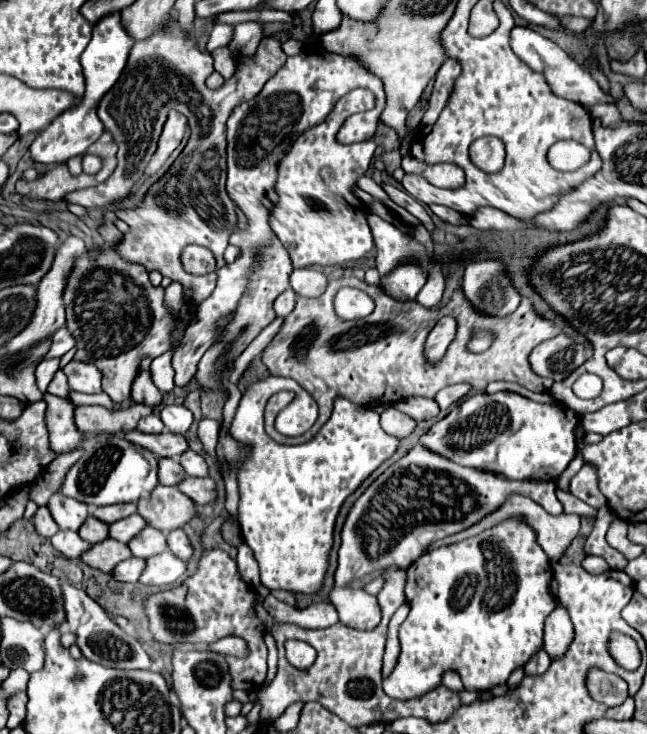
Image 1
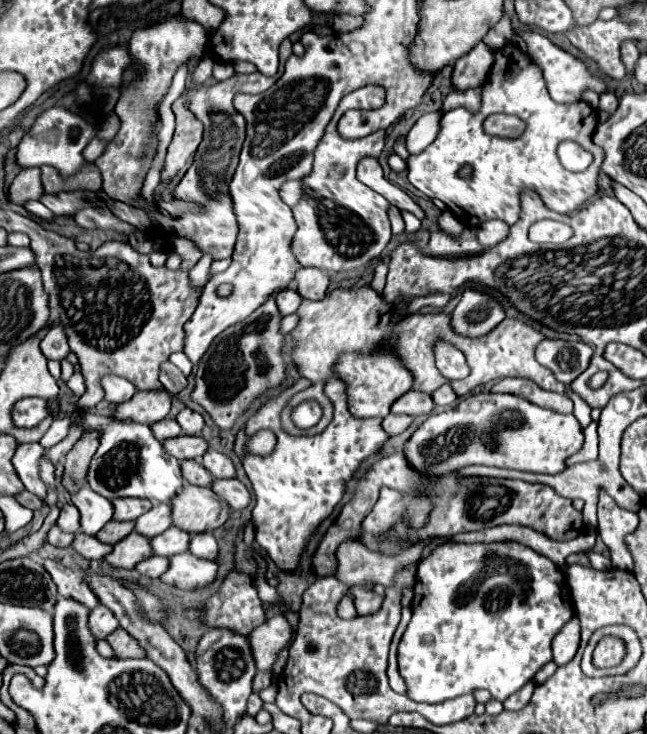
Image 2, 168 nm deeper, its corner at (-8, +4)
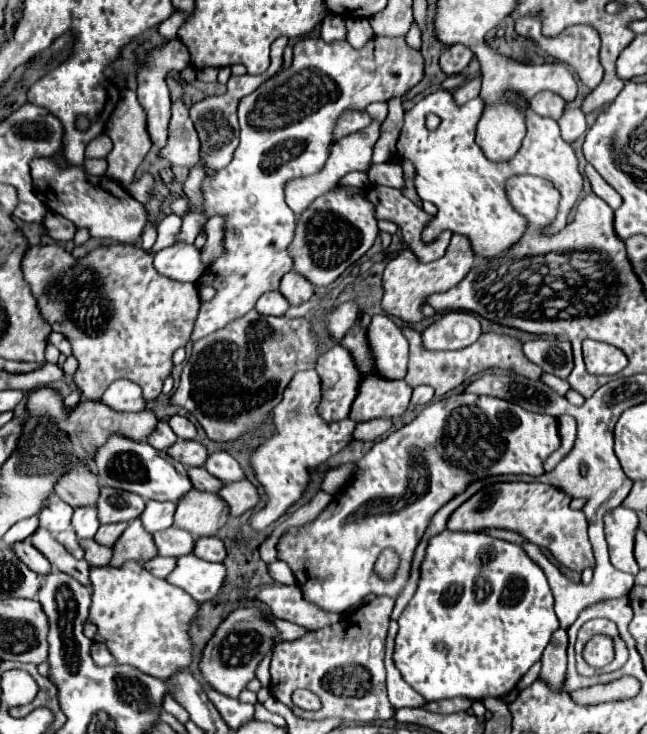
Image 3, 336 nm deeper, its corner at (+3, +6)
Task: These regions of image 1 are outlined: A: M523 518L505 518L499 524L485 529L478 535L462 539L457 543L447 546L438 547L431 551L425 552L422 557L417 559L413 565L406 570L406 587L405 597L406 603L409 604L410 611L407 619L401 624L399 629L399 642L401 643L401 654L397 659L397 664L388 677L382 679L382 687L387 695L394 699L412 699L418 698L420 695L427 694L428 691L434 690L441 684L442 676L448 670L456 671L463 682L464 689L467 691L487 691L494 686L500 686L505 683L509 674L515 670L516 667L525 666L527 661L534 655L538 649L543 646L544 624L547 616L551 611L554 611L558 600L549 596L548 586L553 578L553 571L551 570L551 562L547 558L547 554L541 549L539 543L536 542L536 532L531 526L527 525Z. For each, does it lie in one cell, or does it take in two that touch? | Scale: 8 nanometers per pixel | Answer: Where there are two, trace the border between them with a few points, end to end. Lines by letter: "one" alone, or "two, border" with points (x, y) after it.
A: one

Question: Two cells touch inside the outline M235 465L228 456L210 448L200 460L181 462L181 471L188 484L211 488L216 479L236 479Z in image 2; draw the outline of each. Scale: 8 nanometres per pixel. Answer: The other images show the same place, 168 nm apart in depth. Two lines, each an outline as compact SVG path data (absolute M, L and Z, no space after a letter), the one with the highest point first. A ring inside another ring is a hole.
M210 448L205 452L205 455L200 458L199 462L203 464L203 467L205 467L215 479L237 478L235 465L228 456L228 453L223 454L218 450Z
M198 460L182 461L181 471L184 479L190 485L211 488L216 481L215 477L212 477L211 473Z

